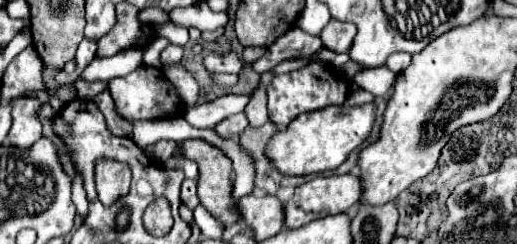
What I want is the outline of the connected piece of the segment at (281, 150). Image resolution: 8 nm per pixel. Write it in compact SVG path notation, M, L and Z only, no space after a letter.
M364 103L360 107L330 105L318 111L302 113L294 123L284 127L270 139L266 153L270 153L270 159L274 161L276 169L282 169L284 173L290 175L332 171L338 165L342 165L348 159L348 155L370 137L374 121L376 103Z

